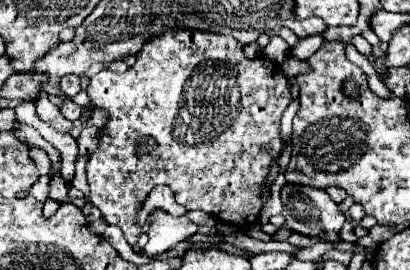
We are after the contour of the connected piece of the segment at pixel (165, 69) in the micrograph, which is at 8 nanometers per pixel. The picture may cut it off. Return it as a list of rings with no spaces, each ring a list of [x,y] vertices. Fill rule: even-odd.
[[[174,26],[172,30],[166,28],[160,36],[152,38],[152,42],[142,46],[142,50],[136,58],[136,64],[130,66],[128,72],[116,74],[116,72],[110,72],[104,68],[102,72],[98,72],[96,76],[90,78],[86,92],[88,92],[88,96],[96,108],[110,112],[110,120],[106,122],[106,126],[100,132],[98,148],[90,154],[90,160],[86,164],[86,176],[88,176],[88,184],[90,184],[90,200],[102,212],[102,216],[108,224],[116,224],[122,228],[124,238],[130,246],[134,246],[142,234],[142,228],[136,224],[138,210],[156,184],[170,186],[176,202],[186,206],[188,210],[204,210],[204,212],[212,214],[214,218],[218,218],[220,222],[248,230],[258,220],[258,214],[264,206],[262,192],[264,192],[264,186],[268,182],[270,168],[280,158],[280,154],[284,150],[284,142],[280,138],[280,118],[292,100],[288,78],[284,76],[280,66],[272,66],[264,56],[258,56],[254,60],[244,58],[242,44],[236,42],[236,38],[232,38],[232,36],[220,36],[220,34],[210,34],[210,32],[202,32],[202,30],[188,30],[188,28]]]

